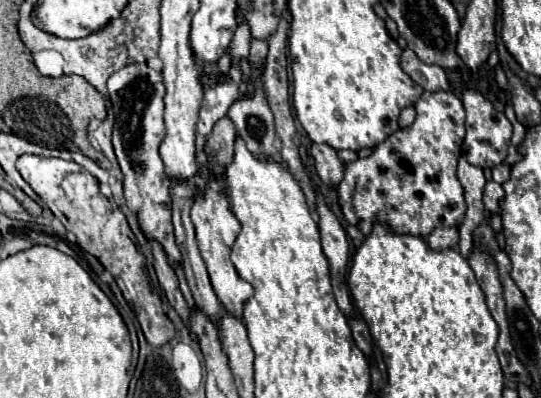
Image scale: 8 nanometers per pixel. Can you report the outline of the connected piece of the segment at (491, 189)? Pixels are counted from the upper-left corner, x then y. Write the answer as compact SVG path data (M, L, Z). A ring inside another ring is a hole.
M493 179L485 183L485 189L483 189L483 205L487 211L491 213L497 213L499 211L499 199L503 197L503 189L499 183L495 183Z

